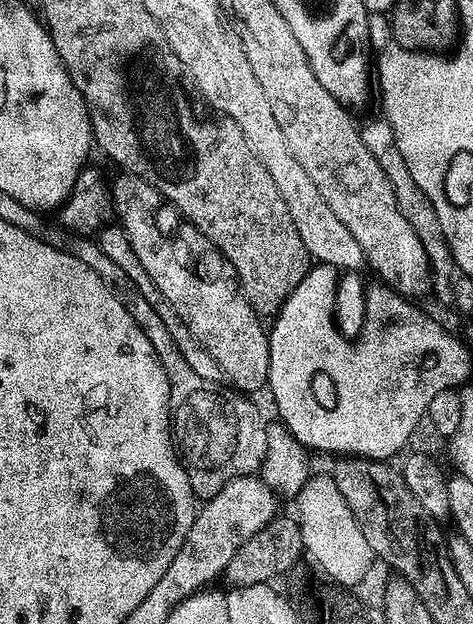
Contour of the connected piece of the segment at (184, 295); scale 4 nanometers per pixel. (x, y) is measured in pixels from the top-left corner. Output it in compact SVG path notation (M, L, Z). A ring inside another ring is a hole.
M123 177L110 186L114 214L120 217L117 218L119 225L124 227L138 260L142 260L142 268L146 268L158 292L170 300L174 312L182 316L206 352L214 356L221 375L229 378L227 381L245 395L255 395L255 390L263 391L268 384L270 368L268 330L265 323L264 326L260 323L263 322L261 315L244 299L234 268L223 252L191 224L167 238L156 227L155 208L144 206L149 191L143 185L132 186L131 177Z

